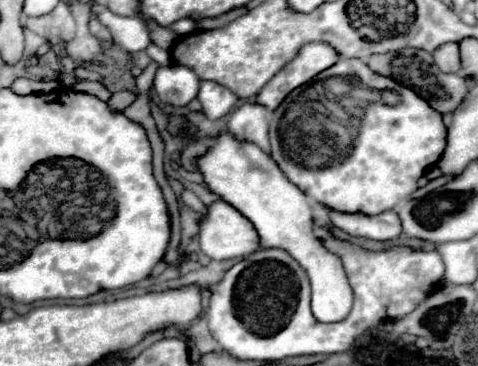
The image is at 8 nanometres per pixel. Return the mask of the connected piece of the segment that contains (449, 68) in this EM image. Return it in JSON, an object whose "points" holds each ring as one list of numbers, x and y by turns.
{"points":[[445,43,445,45,441,45,439,49,435,49,433,57,435,57,435,65,443,73,459,73,461,71,459,45,457,43]]}

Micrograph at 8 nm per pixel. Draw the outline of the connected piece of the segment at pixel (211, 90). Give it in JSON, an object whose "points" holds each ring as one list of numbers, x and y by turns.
{"points":[[203,81,197,97,203,105,203,113,209,119,221,119,239,103,239,97,235,97,235,93,213,81]]}

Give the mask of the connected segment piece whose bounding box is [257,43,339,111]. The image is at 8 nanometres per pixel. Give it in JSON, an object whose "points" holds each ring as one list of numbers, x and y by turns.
{"points":[[307,43,299,55,289,61,257,95,257,103,275,111,279,103,299,85,311,81,321,71,329,69,339,61,337,51,325,43]]}

